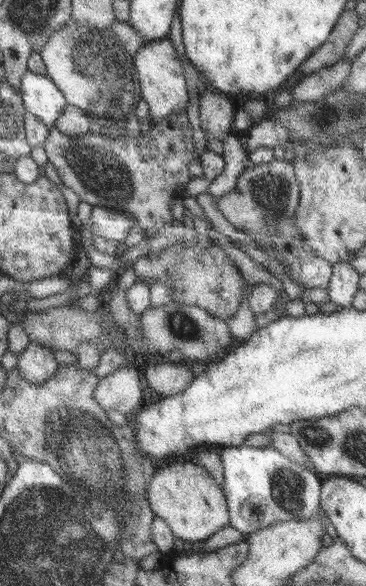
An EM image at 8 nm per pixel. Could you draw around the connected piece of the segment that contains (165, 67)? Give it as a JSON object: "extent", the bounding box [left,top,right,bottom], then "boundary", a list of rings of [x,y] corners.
{"extent":[135,39,189,124],"boundary":[[[154,39],[148,44],[143,44],[136,53],[135,63],[140,81],[140,96],[148,105],[152,124],[184,112],[184,108],[189,104],[188,88],[182,62],[176,56],[174,44],[164,39]]]}

